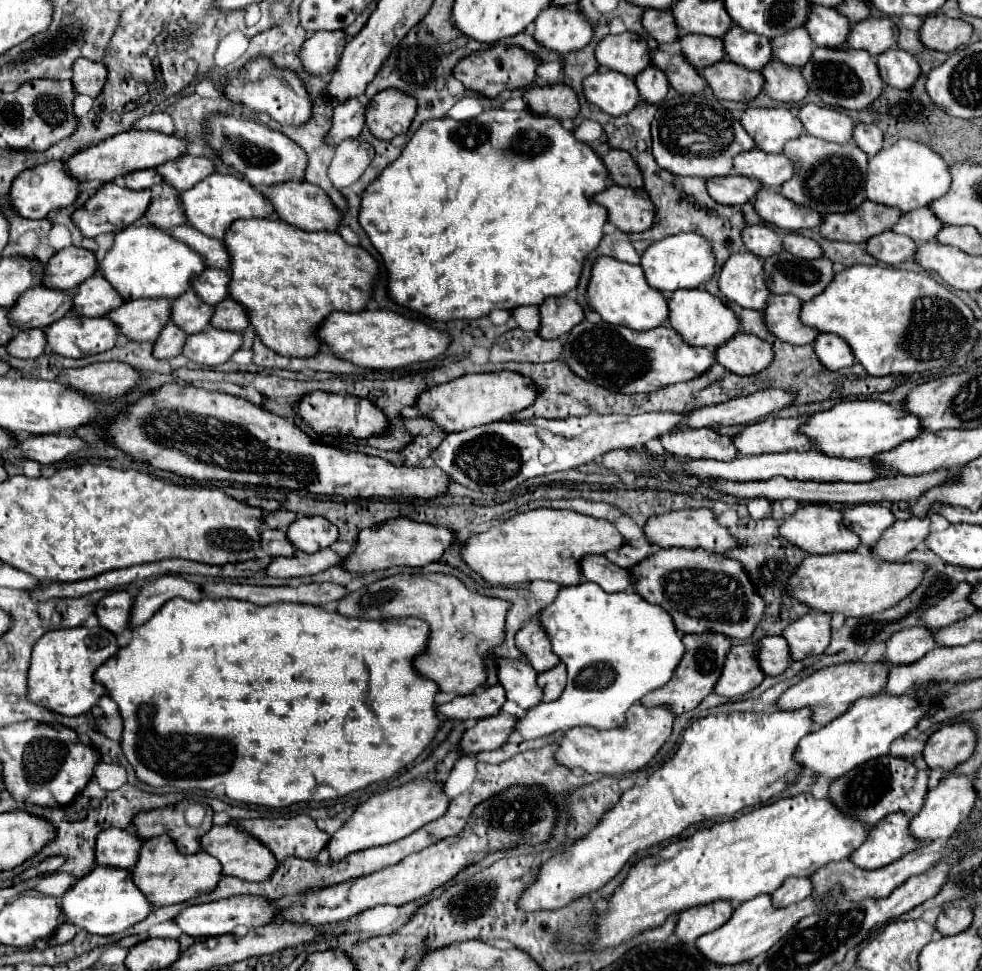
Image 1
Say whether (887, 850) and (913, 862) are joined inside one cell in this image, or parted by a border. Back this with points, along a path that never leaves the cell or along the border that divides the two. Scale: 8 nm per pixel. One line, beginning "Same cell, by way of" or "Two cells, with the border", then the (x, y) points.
Two cells, with the border (849, 859), (862, 869), (879, 869), (901, 859), (905, 854), (923, 849), (927, 842)

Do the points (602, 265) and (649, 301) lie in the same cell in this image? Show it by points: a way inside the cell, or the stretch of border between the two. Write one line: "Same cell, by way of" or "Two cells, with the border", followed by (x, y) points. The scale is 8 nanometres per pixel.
Same cell, by way of (618, 292)

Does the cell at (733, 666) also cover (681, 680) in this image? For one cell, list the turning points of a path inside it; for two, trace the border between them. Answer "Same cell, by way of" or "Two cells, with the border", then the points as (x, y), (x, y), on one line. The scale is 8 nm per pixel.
Two cells, with the border (714, 692), (714, 687), (716, 686), (716, 683), (718, 682), (720, 675), (722, 674), (724, 661), (726, 660), (728, 651), (730, 651), (731, 646)

